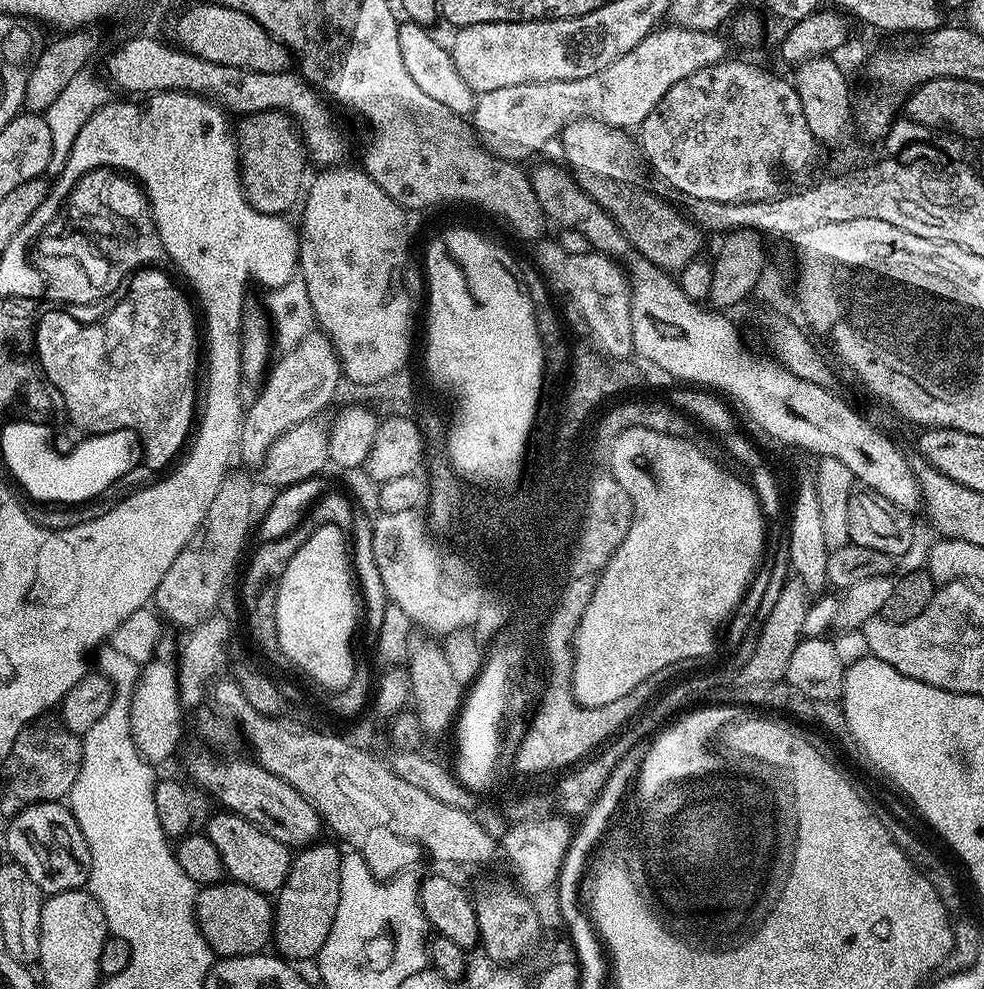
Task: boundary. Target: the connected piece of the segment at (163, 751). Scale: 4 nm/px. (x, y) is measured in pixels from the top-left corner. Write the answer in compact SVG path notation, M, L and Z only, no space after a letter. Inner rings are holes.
M161 656L155 657L141 669L132 693L131 736L141 756L154 766L166 761L178 748L182 738L184 707L178 689L178 673L173 664Z

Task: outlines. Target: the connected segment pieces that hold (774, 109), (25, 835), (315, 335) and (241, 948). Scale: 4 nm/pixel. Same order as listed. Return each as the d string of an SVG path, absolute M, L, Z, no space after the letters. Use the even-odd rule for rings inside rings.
M725 58L714 66L694 70L690 78L674 82L670 90L646 114L638 129L638 148L648 164L684 198L710 198L710 202L750 202L766 200L773 195L776 184L772 175L776 168L800 172L812 164L818 142L806 126L802 100L791 79L783 80L756 64Z
M47 800L41 804L31 804L23 808L17 816L11 817L7 821L8 824L8 852L15 863L22 866L22 870L26 870L26 874L30 874L30 878L34 878L34 882L39 886L41 892L51 894L53 892L75 892L83 889L88 883L88 875L90 874L90 866L92 859L90 858L90 850L86 846L86 838L82 834L82 830L78 826L78 822L72 817L72 809L67 803L57 802L55 800Z
M314 330L298 346L294 346L291 351L283 353L282 358L277 359L271 365L266 379L263 381L260 393L256 396L256 401L249 403L246 408L244 423L240 425L240 443L238 445L238 460L241 460L249 469L259 469L260 463L266 458L266 450L282 435L290 426L298 426L298 422L319 417L320 411L331 402L336 396L336 391L340 388L342 373L340 370L340 360L336 356L336 351L332 345L331 339L325 336L323 332Z
M233 880L205 885L196 896L196 921L213 955L220 958L259 955L271 943L274 906L271 899L253 887Z

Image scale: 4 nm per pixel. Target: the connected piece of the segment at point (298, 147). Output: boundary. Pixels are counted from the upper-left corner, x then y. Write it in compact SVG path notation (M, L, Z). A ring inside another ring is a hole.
M265 110L262 112L249 112L244 120L234 128L236 137L236 149L240 151L240 181L244 187L246 198L254 210L271 216L284 216L292 207L297 207L302 193L306 188L306 176L304 171L310 168L310 157L304 147L304 137L300 135L300 129L296 127L295 120L287 112Z

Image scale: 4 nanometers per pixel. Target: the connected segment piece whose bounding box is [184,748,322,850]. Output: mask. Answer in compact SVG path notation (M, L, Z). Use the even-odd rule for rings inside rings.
M192 748L184 756L184 772L202 791L209 792L220 803L221 809L246 817L251 824L270 834L270 838L278 838L278 842L282 842L289 850L307 848L319 837L316 835L322 829L322 821L314 806L306 798L302 798L302 794L298 794L294 786L270 774L270 770L266 770L258 762L249 760L216 760L214 753L207 752L204 748Z

